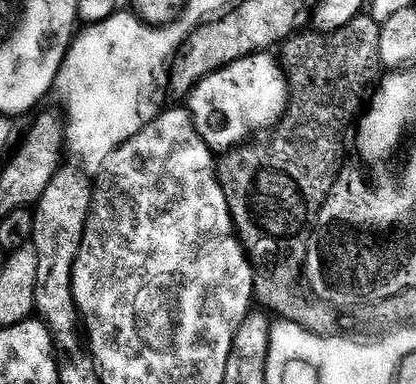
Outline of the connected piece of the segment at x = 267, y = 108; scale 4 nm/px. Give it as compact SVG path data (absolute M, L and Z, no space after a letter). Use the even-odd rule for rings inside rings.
M272 52L252 53L249 57L215 70L208 77L202 78L187 97L187 108L193 116L199 135L214 151L236 149L248 142L256 133L264 134L272 130L281 121L286 107L289 105L289 82L285 79L285 71L281 62Z

